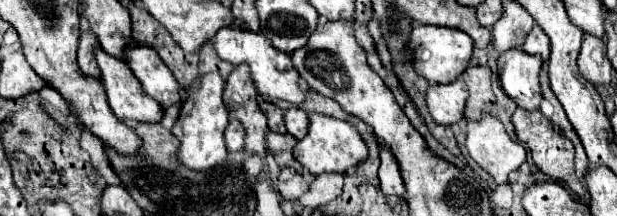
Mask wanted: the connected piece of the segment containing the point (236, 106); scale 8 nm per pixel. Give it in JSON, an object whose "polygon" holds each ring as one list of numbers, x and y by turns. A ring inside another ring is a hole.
{"polygon":[[236,66,224,88,224,104,246,128,246,150,258,156,266,154,266,116,258,106,258,92,250,82,250,68]]}

